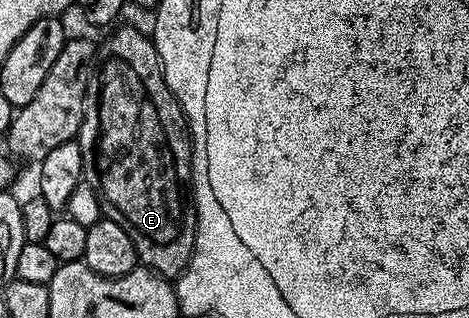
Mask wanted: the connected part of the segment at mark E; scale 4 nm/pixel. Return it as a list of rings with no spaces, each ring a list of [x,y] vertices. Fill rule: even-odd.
[[[118,28],[98,45],[98,63],[94,65],[93,76],[99,80],[87,80],[84,118],[77,137],[83,159],[83,179],[97,190],[104,217],[117,222],[121,230],[133,238],[139,264],[160,277],[177,278],[186,270],[195,249],[191,133],[183,107],[163,77],[154,39],[135,28]]]

